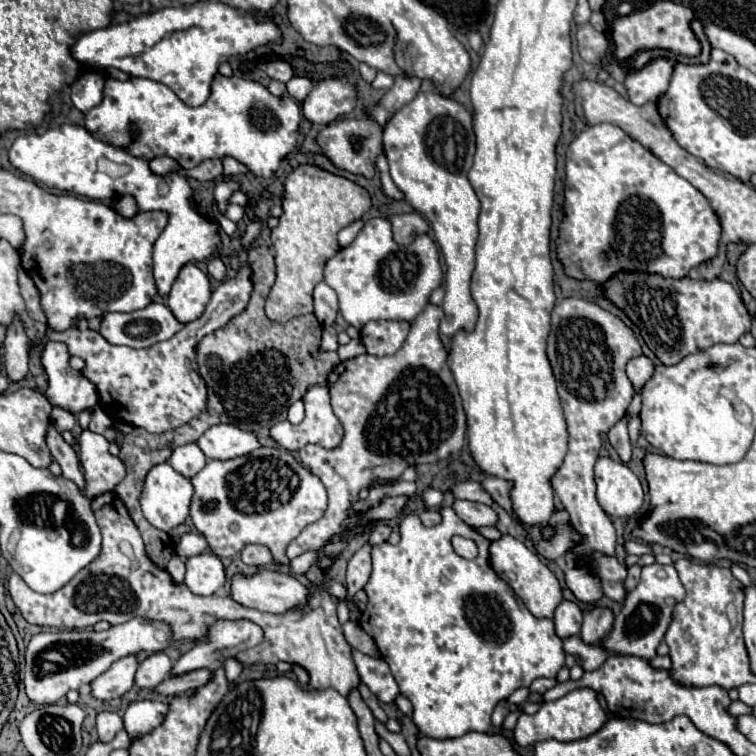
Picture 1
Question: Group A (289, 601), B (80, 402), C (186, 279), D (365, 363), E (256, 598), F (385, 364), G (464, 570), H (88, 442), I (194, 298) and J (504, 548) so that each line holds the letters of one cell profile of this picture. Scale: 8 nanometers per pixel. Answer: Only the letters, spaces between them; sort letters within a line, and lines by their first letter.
A E
B
C I
D F
G
H
J

